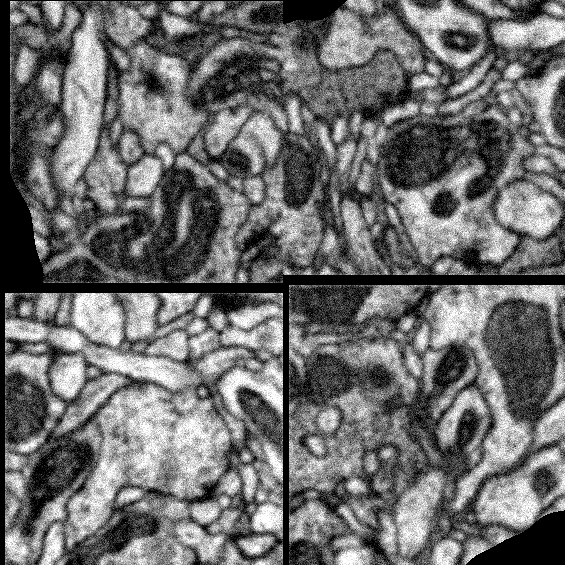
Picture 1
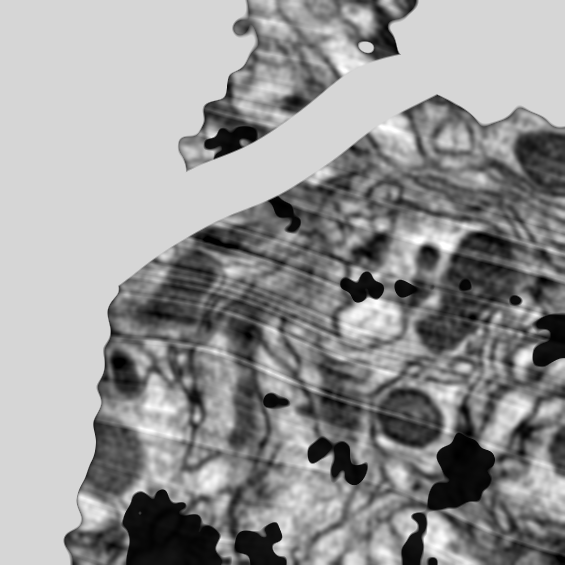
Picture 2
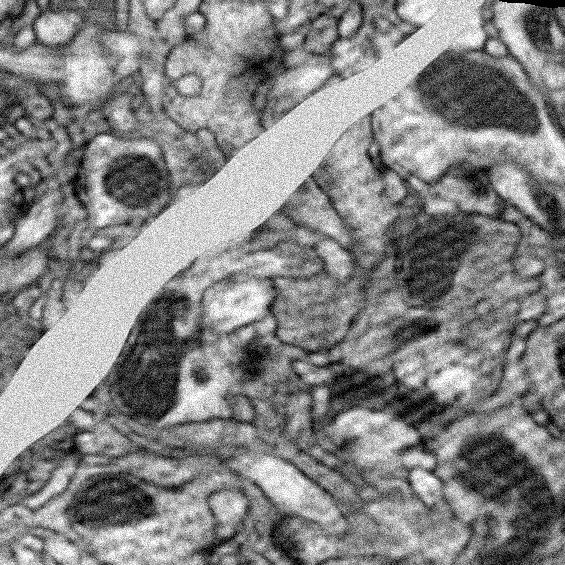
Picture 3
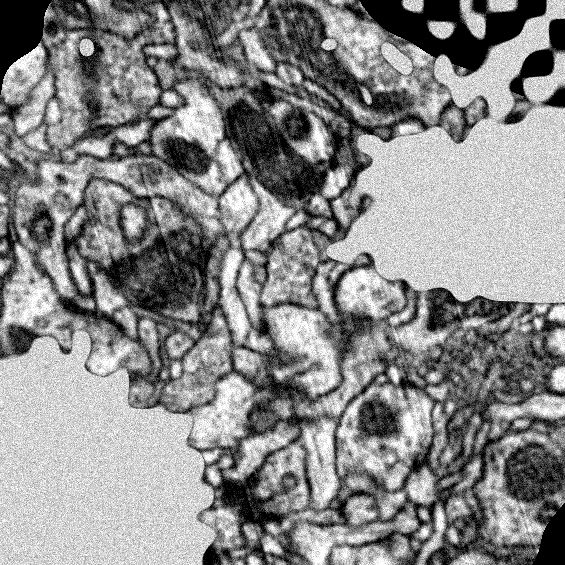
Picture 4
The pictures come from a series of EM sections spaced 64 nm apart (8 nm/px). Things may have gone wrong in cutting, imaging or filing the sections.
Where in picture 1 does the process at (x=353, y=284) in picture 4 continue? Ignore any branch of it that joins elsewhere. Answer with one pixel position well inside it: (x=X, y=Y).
(x=521, y=208)

